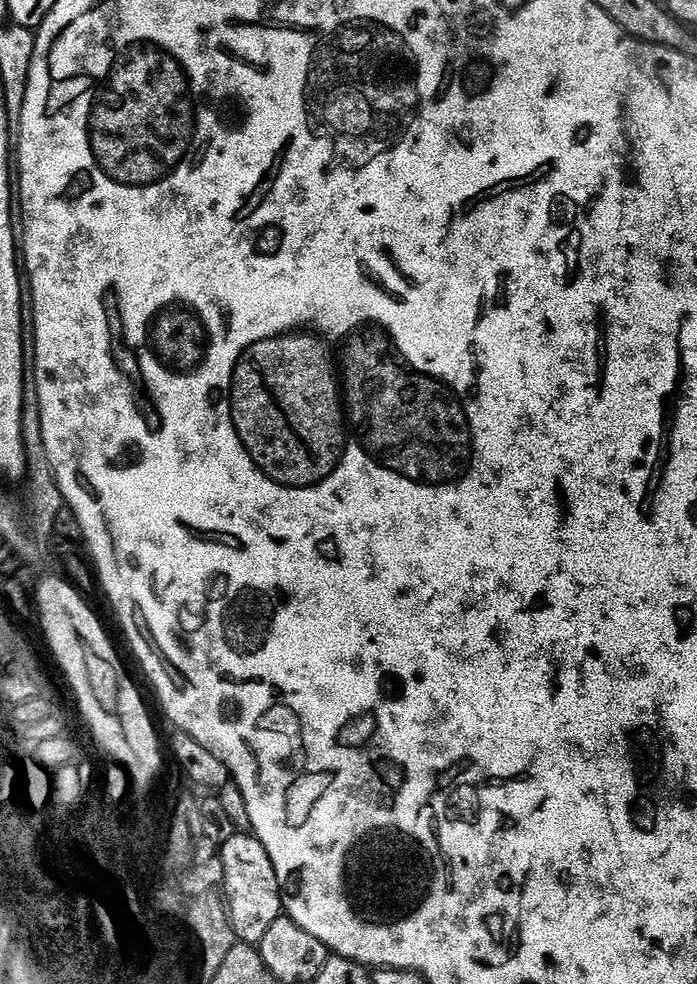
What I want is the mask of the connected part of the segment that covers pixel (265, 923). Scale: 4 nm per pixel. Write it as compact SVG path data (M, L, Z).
M232 834L223 842L225 844L218 848L218 855L224 871L222 896L226 901L226 908L228 904L226 919L239 943L258 946L266 930L270 930L270 926L274 926L274 922L282 914L280 887L274 874L274 866L262 842L255 835Z

